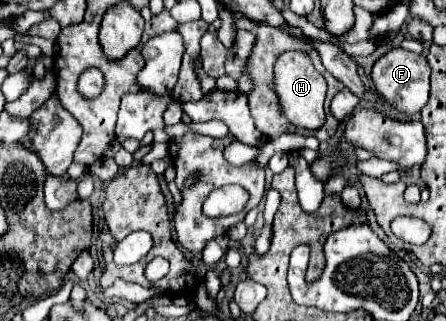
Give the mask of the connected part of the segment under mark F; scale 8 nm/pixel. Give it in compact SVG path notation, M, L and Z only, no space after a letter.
M402 47L390 49L372 67L372 81L374 81L376 91L390 105L394 105L398 111L404 111L408 115L418 113L426 105L428 91L430 91L430 81L428 79L430 79L430 65L428 65L426 57L424 55L418 55L418 53L404 51Z

